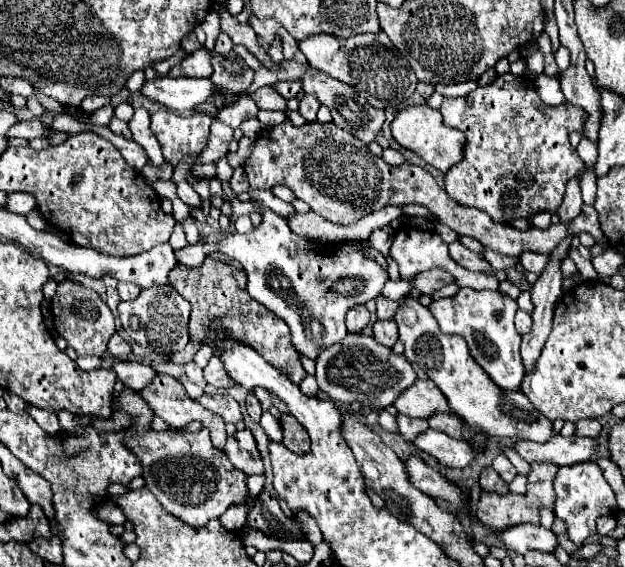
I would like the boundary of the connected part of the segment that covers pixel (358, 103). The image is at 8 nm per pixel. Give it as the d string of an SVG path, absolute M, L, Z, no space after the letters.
M309 68L303 78L301 78L301 88L305 94L313 94L317 96L317 100L327 106L331 110L331 116L333 116L333 122L347 130L347 132L353 132L353 136L357 136L361 142L369 144L375 140L377 132L381 130L383 122L385 122L385 112L383 110L377 110L373 108L365 98L361 98L349 84L341 84L339 80L331 78L329 74L321 72L321 70L315 70L315 68Z

